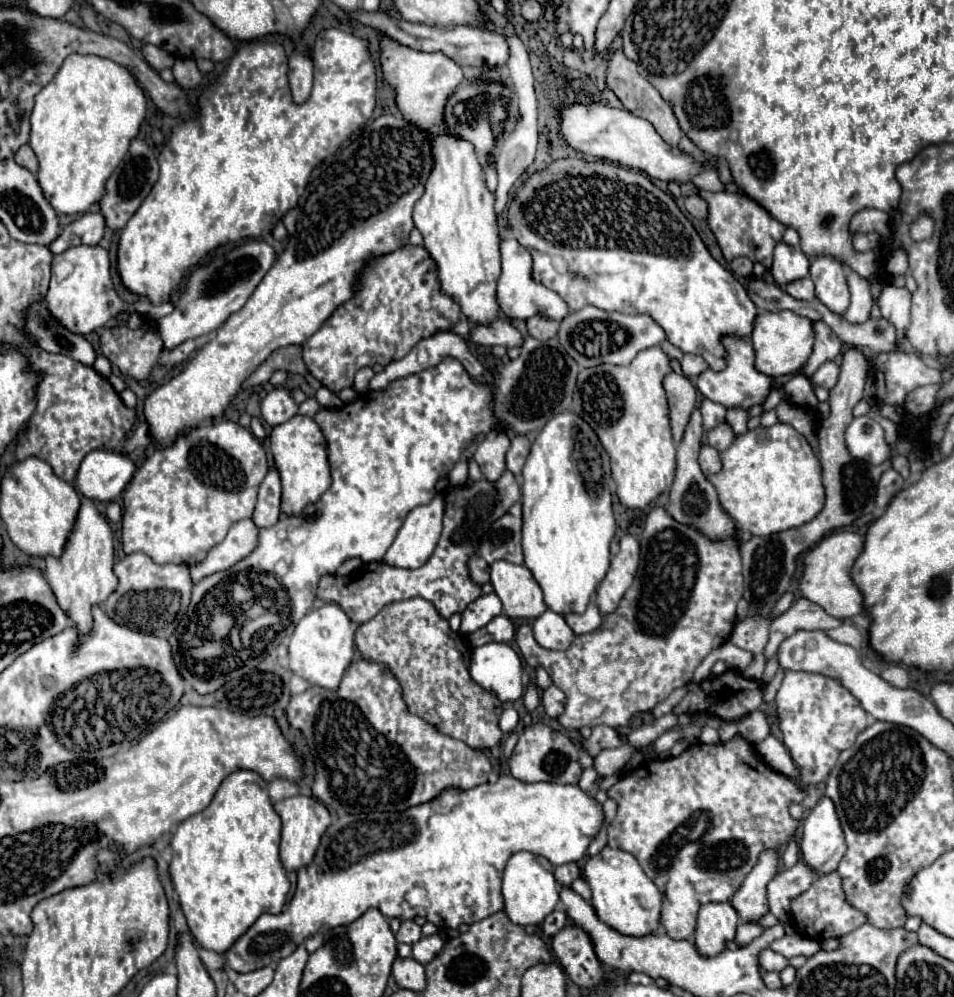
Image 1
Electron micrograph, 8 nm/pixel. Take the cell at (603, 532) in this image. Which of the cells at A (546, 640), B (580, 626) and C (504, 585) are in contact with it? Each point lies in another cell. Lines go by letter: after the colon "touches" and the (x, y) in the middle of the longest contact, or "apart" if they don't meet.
A: touches (556, 612)
B: touches (579, 613)
C: touches (538, 585)

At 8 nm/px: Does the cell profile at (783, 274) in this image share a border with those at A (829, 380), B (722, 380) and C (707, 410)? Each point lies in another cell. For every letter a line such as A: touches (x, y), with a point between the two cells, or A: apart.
A: apart
B: apart
C: apart

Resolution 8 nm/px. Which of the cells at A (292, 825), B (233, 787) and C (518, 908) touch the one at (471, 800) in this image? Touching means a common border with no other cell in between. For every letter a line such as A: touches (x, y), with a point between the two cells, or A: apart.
A: touches (316, 848)
B: touches (256, 920)
C: touches (506, 864)

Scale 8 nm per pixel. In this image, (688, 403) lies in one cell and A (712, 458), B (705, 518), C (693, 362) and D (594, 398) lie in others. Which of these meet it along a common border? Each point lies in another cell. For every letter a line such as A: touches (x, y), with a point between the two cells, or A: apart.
A: apart
B: touches (686, 425)
C: touches (685, 375)
D: touches (668, 406)

